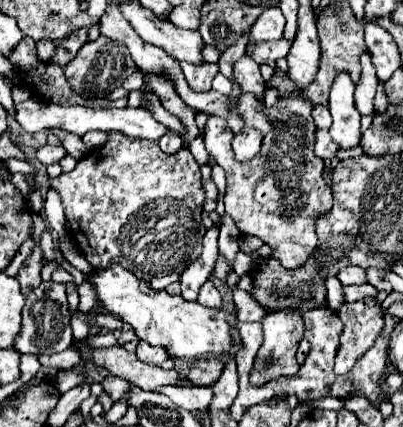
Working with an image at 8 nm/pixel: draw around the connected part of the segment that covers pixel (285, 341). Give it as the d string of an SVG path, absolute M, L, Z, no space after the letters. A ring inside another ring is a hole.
M288 309L288 311L270 311L262 319L262 331L264 331L264 345L258 351L254 369L250 373L250 383L252 385L262 385L266 381L284 377L284 375L294 375L300 369L296 361L296 349L304 333L304 321L302 321L302 311L300 309ZM268 357L274 357L270 365L266 365Z

